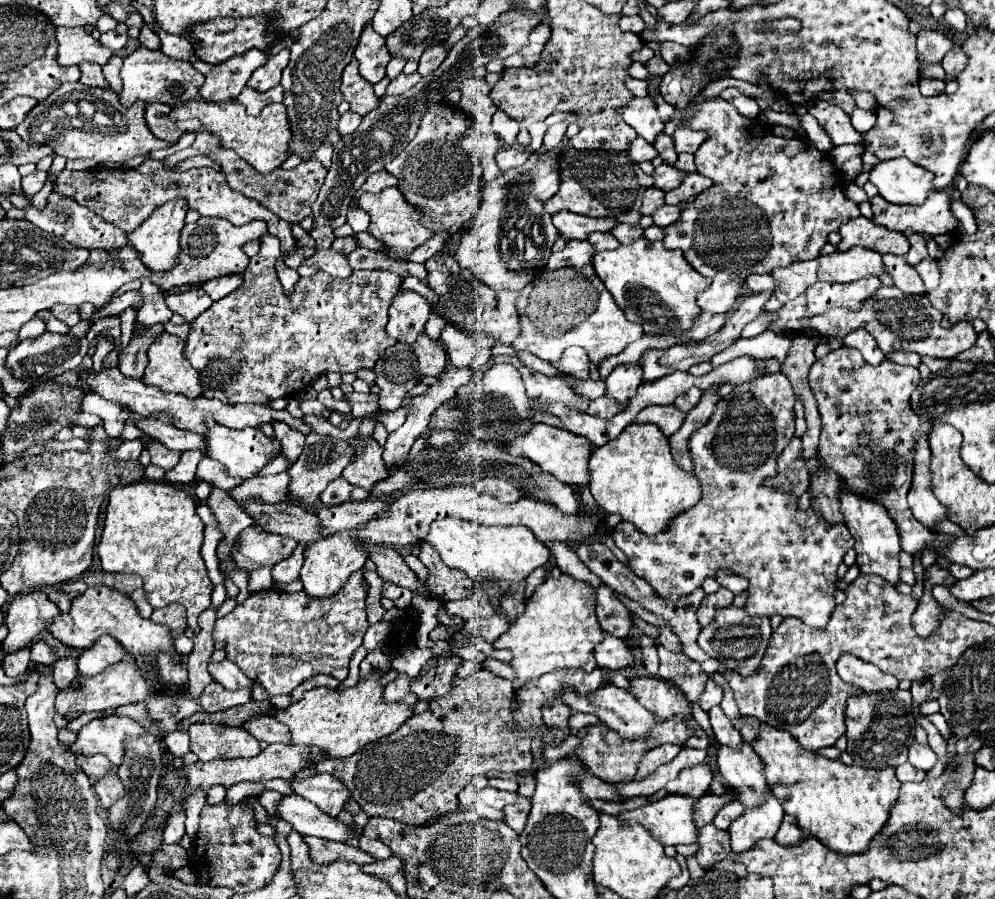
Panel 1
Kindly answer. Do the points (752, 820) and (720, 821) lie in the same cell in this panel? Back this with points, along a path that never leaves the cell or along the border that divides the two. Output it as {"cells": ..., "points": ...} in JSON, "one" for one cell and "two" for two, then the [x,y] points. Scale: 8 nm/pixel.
{"cells":"two","points":[[728,832],[729,827],[737,819],[739,819],[741,815],[744,815],[744,812],[746,810]]}

